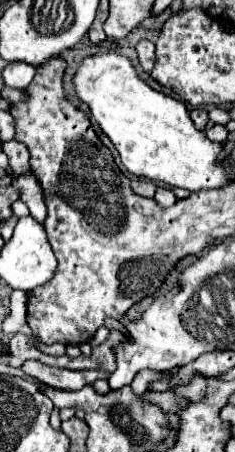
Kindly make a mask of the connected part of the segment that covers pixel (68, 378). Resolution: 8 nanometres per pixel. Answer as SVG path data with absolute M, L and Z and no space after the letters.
M27 361L23 365L23 371L31 377L37 377L47 387L61 389L61 391L77 391L85 385L91 385L97 379L107 379L107 371L91 369L91 371L71 371L71 369L57 369L43 365L39 361Z

